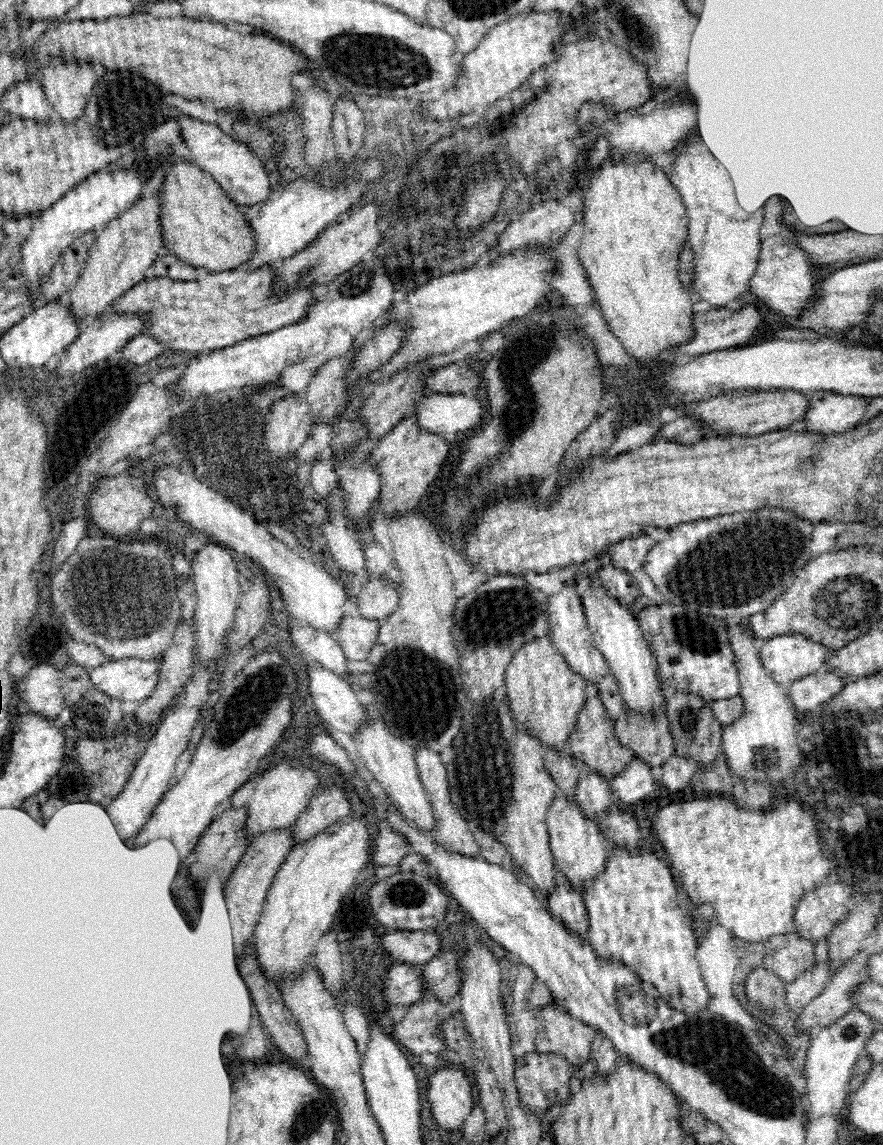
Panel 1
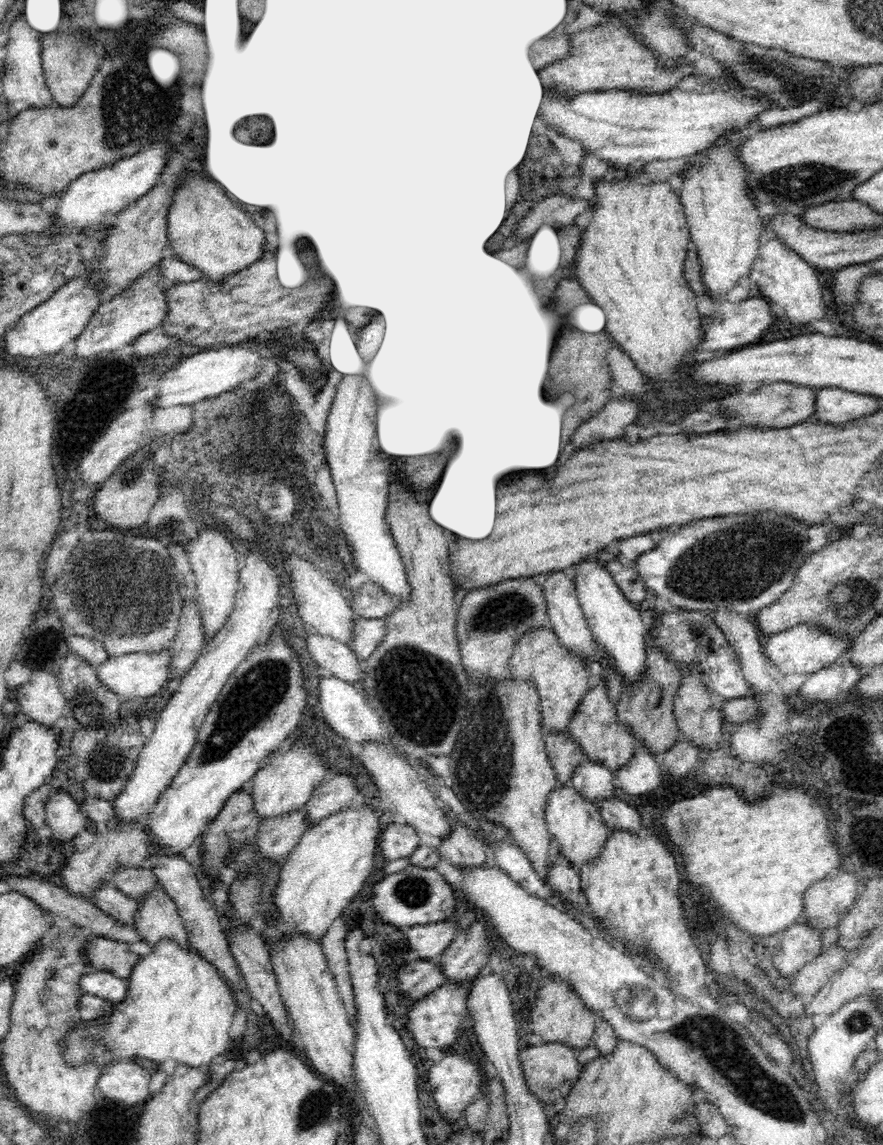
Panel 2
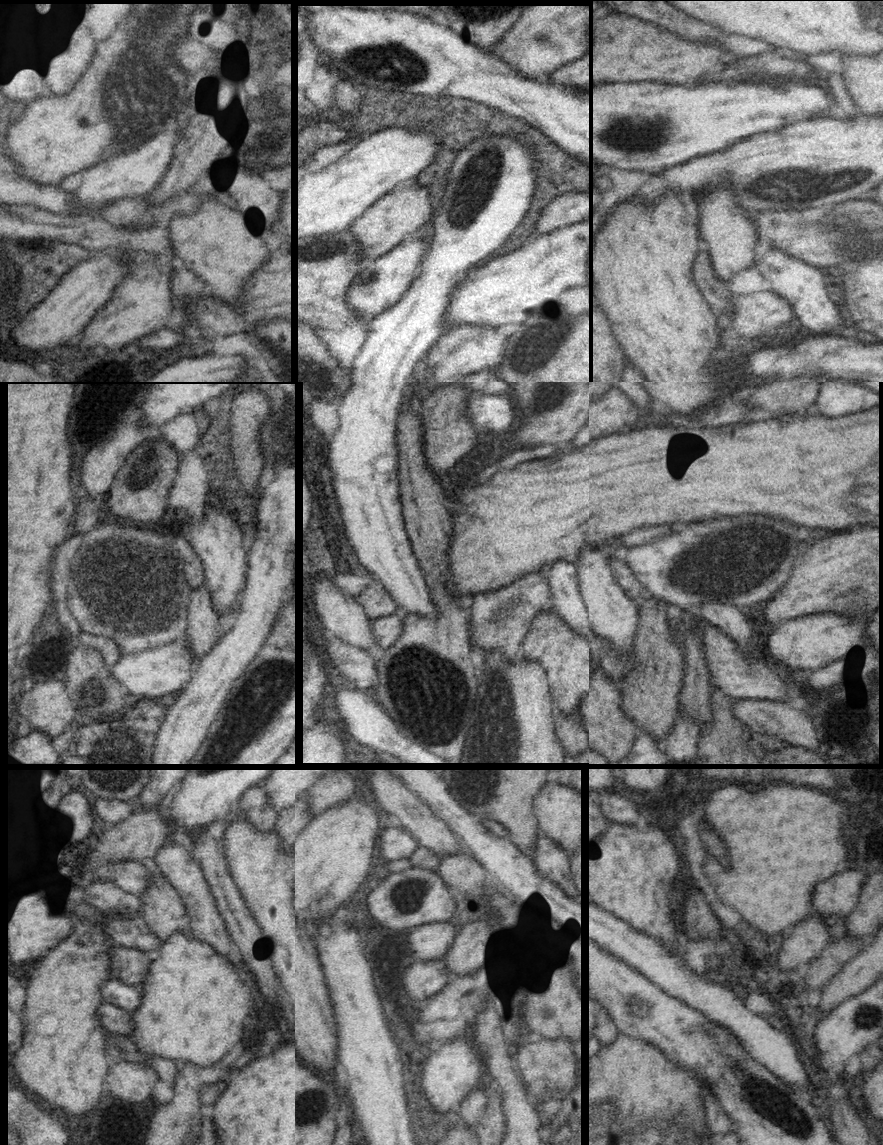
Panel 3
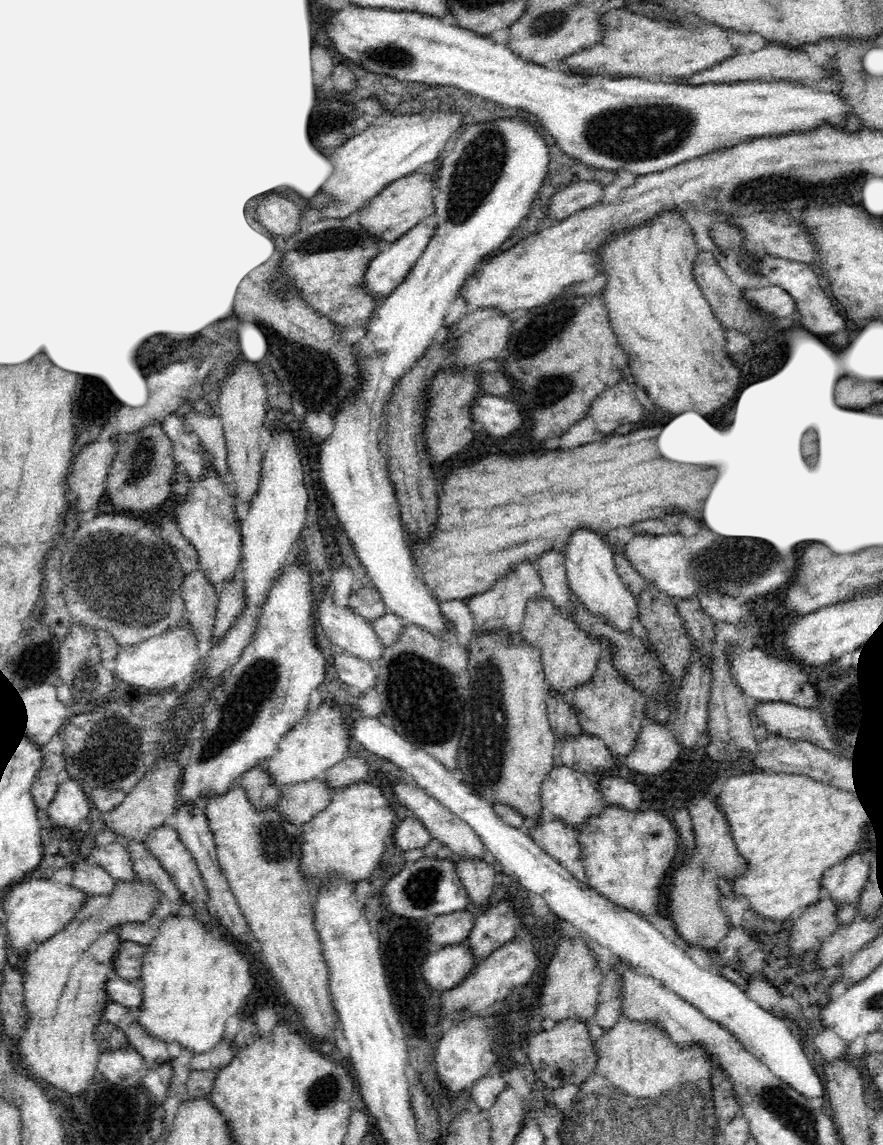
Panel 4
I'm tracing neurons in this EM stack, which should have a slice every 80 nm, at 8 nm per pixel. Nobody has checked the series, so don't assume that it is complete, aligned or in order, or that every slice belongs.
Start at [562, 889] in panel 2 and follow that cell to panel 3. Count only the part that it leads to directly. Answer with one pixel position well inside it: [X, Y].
[554, 862]

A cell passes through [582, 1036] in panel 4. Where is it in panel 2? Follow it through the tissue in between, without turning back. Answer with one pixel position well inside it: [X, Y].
[551, 1071]

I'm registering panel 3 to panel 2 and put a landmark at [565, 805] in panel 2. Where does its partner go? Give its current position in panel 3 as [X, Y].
[556, 811]

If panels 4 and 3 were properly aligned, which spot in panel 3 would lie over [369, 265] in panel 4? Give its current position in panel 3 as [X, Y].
[372, 271]

